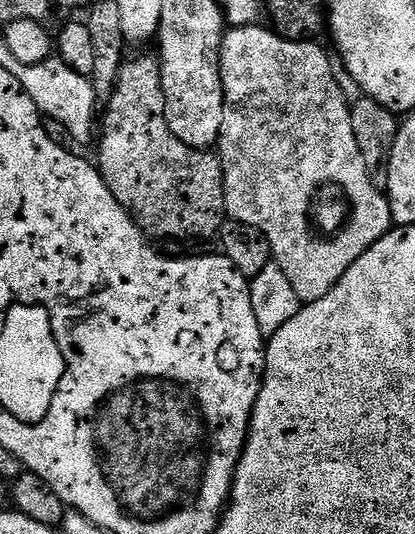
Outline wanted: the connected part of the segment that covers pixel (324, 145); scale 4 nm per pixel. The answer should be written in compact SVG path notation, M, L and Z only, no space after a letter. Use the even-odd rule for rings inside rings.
M251 26L251 27L244 27L244 28L234 28L234 27L229 27L229 28L228 28L228 29L227 29L227 31L225 31L225 34L224 34L224 41L223 41L223 42L222 42L222 44L221 44L221 46L220 46L220 81L221 81L221 82L222 82L222 90L223 90L223 91L224 91L224 117L223 117L223 118L222 118L222 130L221 130L221 131L220 131L220 138L219 138L219 141L218 141L218 155L219 155L219 157L220 157L220 161L221 161L221 162L222 162L222 170L223 170L223 171L224 171L224 197L225 197L225 198L226 198L226 212L227 212L227 215L228 215L228 216L229 216L229 217L231 217L231 219L233 219L233 220L237 220L237 221L238 221L238 222L246 222L246 223L247 223L247 224L249 224L249 225L250 225L250 226L254 226L254 230L262 230L262 234L263 234L263 235L264 235L264 237L265 237L265 238L266 238L266 240L267 240L267 241L268 241L268 243L269 243L269 244L270 244L270 250L271 250L271 251L272 251L272 258L273 258L273 261L274 261L274 263L276 263L276 264L277 264L277 265L278 265L278 267L279 267L279 268L280 268L280 269L281 269L281 270L282 270L282 274L286 274L286 278L290 278L290 286L294 286L294 294L298 294L298 298L299 298L299 299L300 299L300 300L301 300L301 302L303 302L303 303L304 303L304 304L309 304L309 303L310 303L310 302L314 302L314 301L315 301L315 300L317 300L317 299L318 299L318 298L326 298L326 294L330 294L330 290L331 290L331 289L332 289L332 288L333 288L333 286L334 286L334 285L335 285L335 284L336 284L336 283L338 283L338 281L339 281L339 280L340 280L340 279L341 279L341 278L342 278L342 274L346 274L346 270L350 270L350 266L354 266L354 262L358 262L358 258L362 258L362 254L366 254L366 250L370 250L370 246L374 246L374 242L378 242L378 241L379 241L379 240L380 240L380 239L382 239L382 238L383 238L383 237L384 237L384 235L385 235L385 234L387 234L387 232L390 232L390 231L392 231L392 229L393 229L393 227L394 227L394 225L393 225L393 223L392 223L392 211L391 211L391 210L390 210L390 202L389 202L389 201L388 201L388 198L387 198L387 195L385 195L385 193L384 193L384 192L383 192L383 191L382 191L382 189L381 189L381 188L379 188L379 187L378 187L378 186L374 186L374 185L373 185L373 184L372 184L372 179L371 179L371 178L370 178L370 174L369 174L369 173L368 173L368 171L367 171L367 170L366 170L366 162L365 162L365 161L364 161L364 159L363 159L363 158L362 158L362 150L358 150L358 138L354 138L354 122L353 122L353 121L352 121L352 110L351 110L351 107L350 107L350 105L349 105L349 104L348 104L348 102L347 102L347 100L346 100L346 98L345 98L345 97L344 97L344 95L343 95L343 94L342 94L342 90L341 90L341 89L340 89L340 84L339 84L339 82L337 82L337 81L336 81L336 68L335 68L335 67L334 67L334 64L331 64L331 62L330 62L330 61L328 61L328 56L327 56L327 54L326 54L326 53L324 53L324 52L323 52L323 50L322 50L322 49L320 49L320 48L319 48L319 47L320 47L320 46L321 46L321 45L320 45L320 44L319 44L319 43L316 43L316 42L309 42L309 41L306 41L306 40L287 40L287 39L286 39L286 38L282 38L282 37L281 37L281 36L278 36L278 35L276 35L276 33L275 33L275 31L273 31L273 29L272 29L272 28L271 28L271 27L268 27L268 26L265 26L265 28L260 28L260 27L261 27L261 26ZM327 184L333 184L333 186L334 186L334 187L336 187L336 188L341 188L341 190L342 190L342 191L344 191L344 194L342 194L342 196L343 196L343 199L344 199L344 200L345 200L345 201L346 201L346 204L347 204L347 207L348 207L348 208L349 208L349 209L350 209L350 211L349 211L349 212L348 212L348 213L347 213L347 216L346 216L346 219L345 219L345 222L344 222L344 227L343 227L343 229L342 229L342 230L341 230L341 231L339 231L339 232L337 232L337 233L335 233L335 235L333 235L333 236L332 236L332 237L331 237L331 238L321 238L321 237L320 237L320 236L319 236L319 235L317 235L317 233L316 233L316 232L315 232L315 231L314 231L314 216L313 216L313 212L314 212L314 201L315 201L315 200L316 200L316 199L317 199L317 196L316 196L316 191L318 191L318 190L319 190L319 188L324 188L324 187L326 187L326 186L327 186Z

